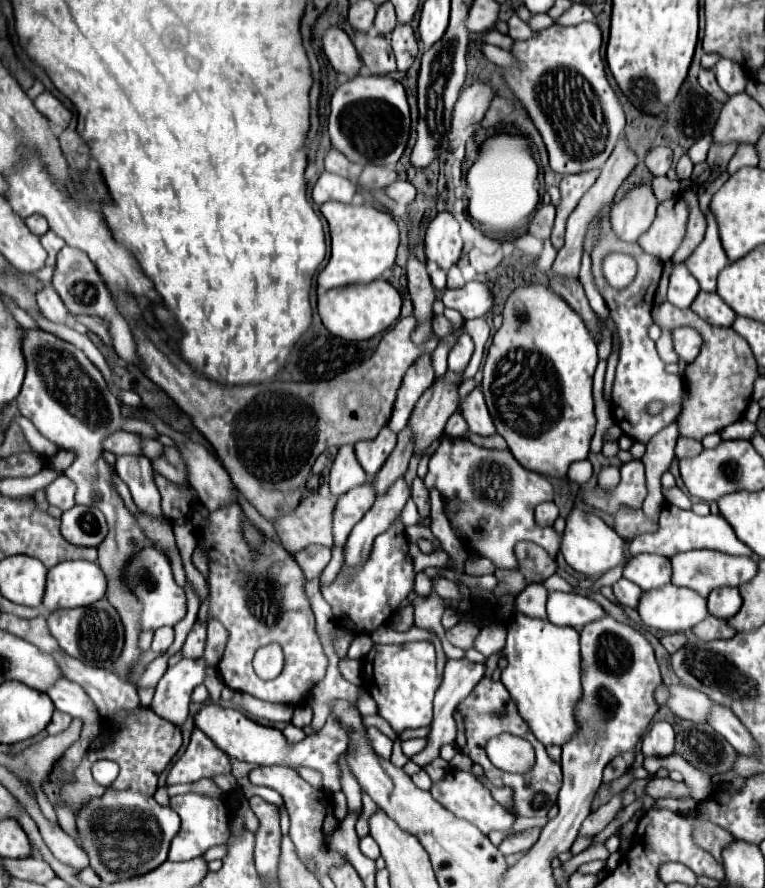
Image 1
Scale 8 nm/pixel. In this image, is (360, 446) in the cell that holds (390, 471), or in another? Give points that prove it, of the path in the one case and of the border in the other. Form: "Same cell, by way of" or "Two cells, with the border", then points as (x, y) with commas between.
Two cells, with the border (374, 478), (383, 466), (383, 463), (387, 461), (389, 455), (393, 452), (397, 444), (397, 434)

